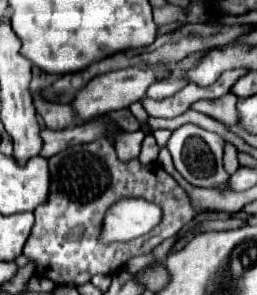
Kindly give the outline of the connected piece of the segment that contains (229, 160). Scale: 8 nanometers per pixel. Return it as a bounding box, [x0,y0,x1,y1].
[224,145,240,175]

